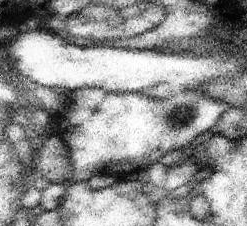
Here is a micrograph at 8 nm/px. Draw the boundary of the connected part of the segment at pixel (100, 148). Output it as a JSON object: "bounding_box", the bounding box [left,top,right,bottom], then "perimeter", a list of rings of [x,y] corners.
{"bounding_box":[42,87,227,210],"perimeter":[[[88,87],[78,89],[70,98],[67,110],[54,115],[51,121],[53,125],[58,126],[55,132],[67,142],[74,174],[61,183],[49,182],[47,189],[42,191],[42,206],[45,210],[56,210],[64,200],[67,188],[75,182],[88,180],[97,174],[113,175],[119,179],[119,177],[124,178],[128,174],[146,170],[169,151],[181,150],[196,137],[203,135],[205,131],[216,130],[217,122],[227,109],[227,105],[223,102],[204,96],[197,90],[185,88],[178,90],[167,100],[152,99],[146,92],[122,94]]]}

